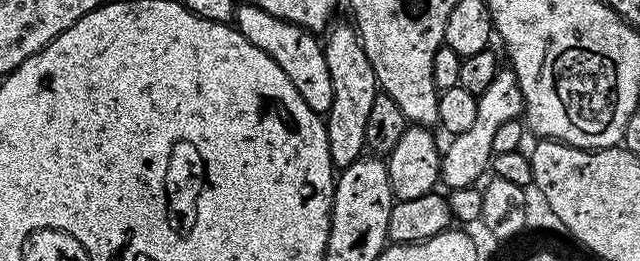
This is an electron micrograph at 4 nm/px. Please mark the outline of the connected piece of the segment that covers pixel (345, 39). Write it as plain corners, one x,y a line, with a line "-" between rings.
331,25
326,36
324,49
328,60
328,73
332,76
332,108
325,114
324,121
332,164
339,171
343,171
347,170
356,159
363,157
366,150
364,131
368,125
372,100
376,100
380,87
376,80
376,72
372,72
372,64
353,25

